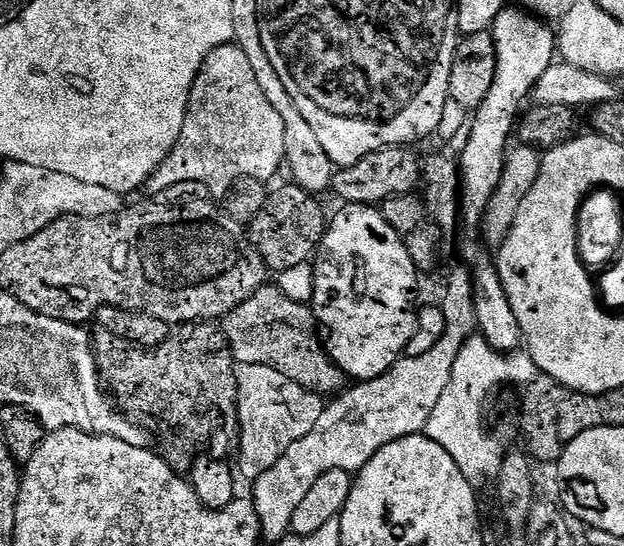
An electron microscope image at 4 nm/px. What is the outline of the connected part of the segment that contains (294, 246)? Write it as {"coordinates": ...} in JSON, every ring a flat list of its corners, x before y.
{"coordinates":[[292,183,270,192,263,203,263,211,259,211,259,215,255,215,255,219,247,226,249,240,265,260,266,270,278,275,288,268,312,262,327,228,327,213,325,217,317,201,320,200,314,194]]}

